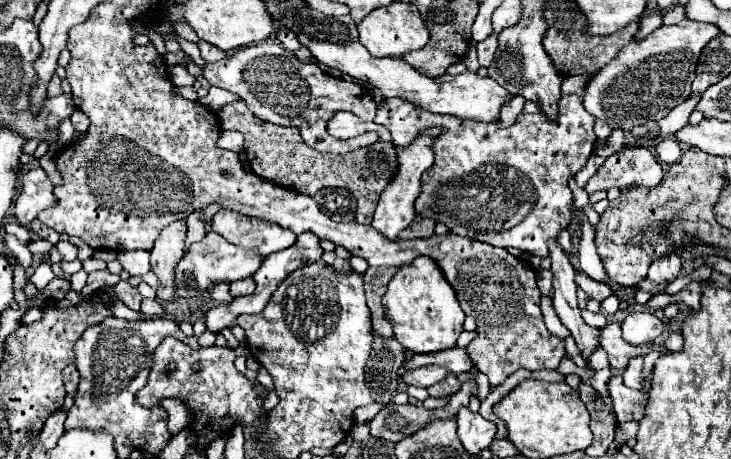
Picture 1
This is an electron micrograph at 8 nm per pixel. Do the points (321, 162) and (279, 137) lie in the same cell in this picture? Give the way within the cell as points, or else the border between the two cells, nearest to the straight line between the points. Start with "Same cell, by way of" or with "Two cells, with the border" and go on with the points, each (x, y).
Same cell, by way of (290, 146)

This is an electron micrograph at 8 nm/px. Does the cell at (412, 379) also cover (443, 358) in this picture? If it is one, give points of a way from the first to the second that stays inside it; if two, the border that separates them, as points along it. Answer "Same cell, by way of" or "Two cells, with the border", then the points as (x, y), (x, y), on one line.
Two cells, with the border (402, 373), (409, 373), (410, 371), (418, 370), (420, 367), (434, 365), (446, 367), (449, 373)

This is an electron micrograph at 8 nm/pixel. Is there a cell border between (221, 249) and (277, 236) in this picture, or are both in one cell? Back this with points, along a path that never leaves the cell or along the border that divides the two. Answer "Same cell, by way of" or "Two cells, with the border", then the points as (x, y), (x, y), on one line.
Two cells, with the border (212, 230), (214, 233), (221, 235), (226, 241), (238, 247), (259, 251), (260, 255), (263, 255), (265, 258)

